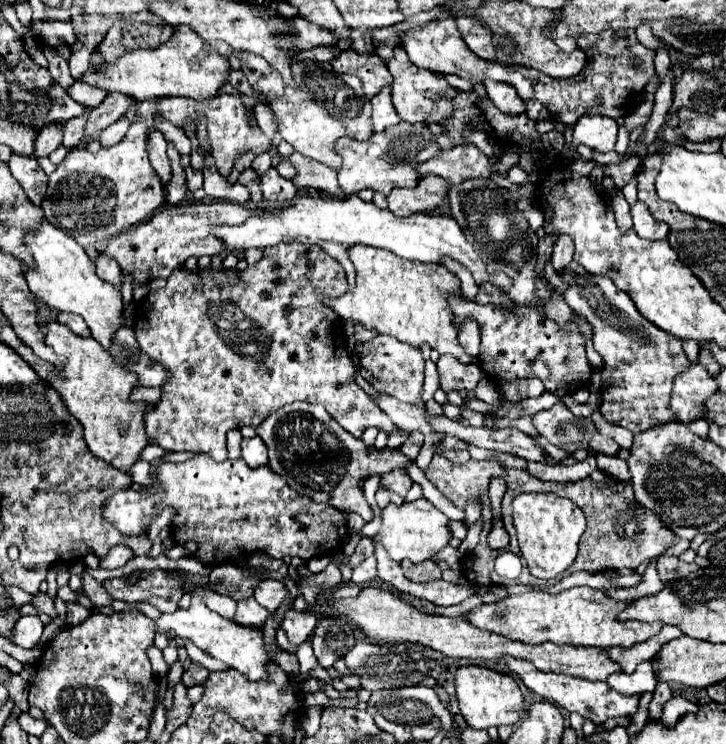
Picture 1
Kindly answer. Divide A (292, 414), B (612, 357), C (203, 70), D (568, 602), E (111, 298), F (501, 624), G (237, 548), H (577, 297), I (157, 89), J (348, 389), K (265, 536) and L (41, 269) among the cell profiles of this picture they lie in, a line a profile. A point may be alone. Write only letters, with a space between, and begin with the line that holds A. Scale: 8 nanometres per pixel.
A
B H
C I
D F
E L
G K
J

